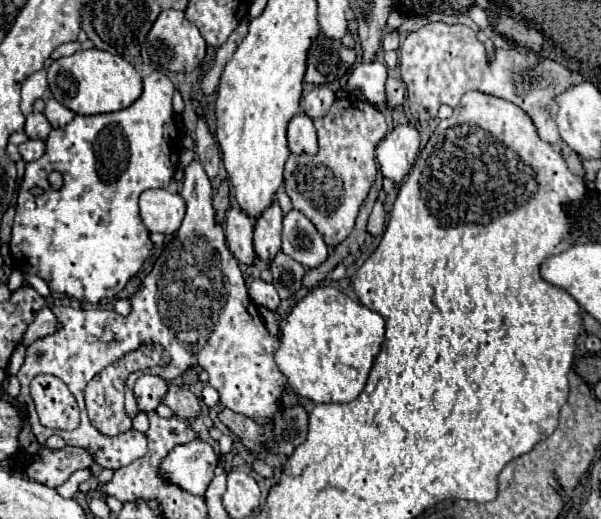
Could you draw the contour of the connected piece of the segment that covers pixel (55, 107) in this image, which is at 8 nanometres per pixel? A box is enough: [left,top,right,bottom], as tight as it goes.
[45,99,75,129]

